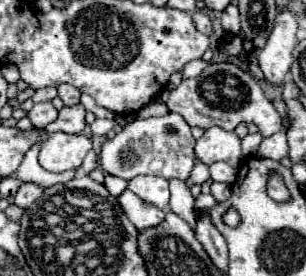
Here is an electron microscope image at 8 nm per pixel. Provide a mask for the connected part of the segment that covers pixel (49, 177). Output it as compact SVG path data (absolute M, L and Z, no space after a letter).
M41 144L32 145L20 165L20 169L16 171L16 177L24 183L36 183L42 189L52 187L56 183L66 183L74 177L74 171L66 171L66 173L50 173L46 169L40 167L37 156L39 155Z

